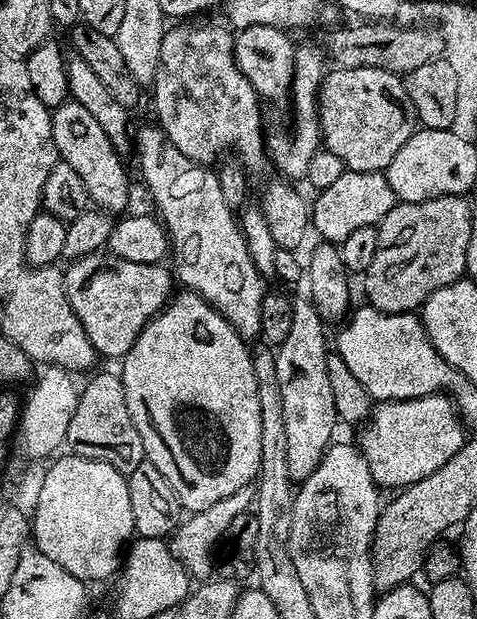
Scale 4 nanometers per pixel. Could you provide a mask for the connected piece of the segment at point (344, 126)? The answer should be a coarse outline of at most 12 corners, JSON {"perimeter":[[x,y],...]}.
{"perimeter":[[332,68],[319,88],[322,148],[377,173],[417,118],[403,77]]}

